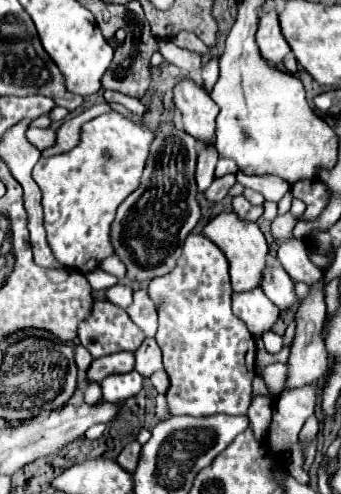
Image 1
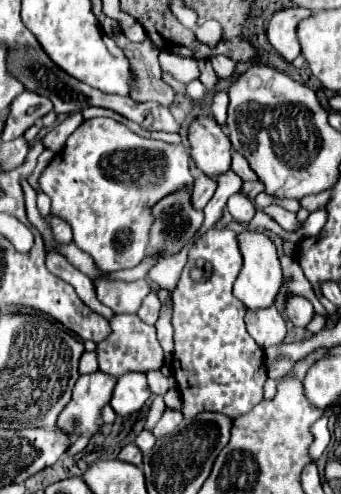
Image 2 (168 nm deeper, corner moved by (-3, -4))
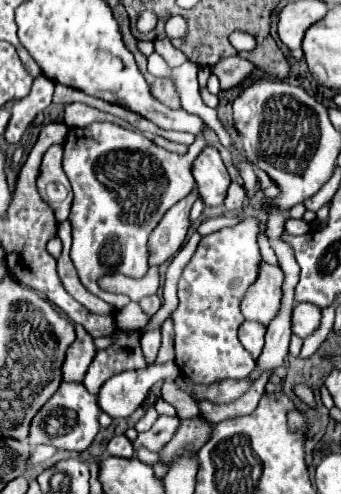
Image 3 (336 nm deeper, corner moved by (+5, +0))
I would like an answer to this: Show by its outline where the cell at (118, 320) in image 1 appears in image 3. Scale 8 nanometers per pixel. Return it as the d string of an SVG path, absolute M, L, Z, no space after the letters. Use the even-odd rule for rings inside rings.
M116 330L112 336L116 338L116 342L106 350L98 350L82 382L90 394L98 394L100 386L114 374L146 368L140 348L140 330Z

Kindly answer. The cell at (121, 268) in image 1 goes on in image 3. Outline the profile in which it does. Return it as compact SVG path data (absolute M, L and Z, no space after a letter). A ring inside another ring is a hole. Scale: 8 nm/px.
M152 330L152 332L144 332L142 334L142 350L144 350L144 360L146 364L154 364L158 348L160 348L160 330Z

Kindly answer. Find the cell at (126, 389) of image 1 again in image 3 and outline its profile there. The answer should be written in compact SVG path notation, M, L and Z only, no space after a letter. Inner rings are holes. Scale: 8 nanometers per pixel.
M174 362L168 366L152 364L146 370L128 370L112 376L98 392L98 406L110 418L128 418L146 398L148 390L158 380L174 380L180 370Z

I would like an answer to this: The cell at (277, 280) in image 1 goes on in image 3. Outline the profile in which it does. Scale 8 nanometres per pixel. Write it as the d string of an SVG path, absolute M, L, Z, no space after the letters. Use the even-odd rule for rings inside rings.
M296 304L294 312L292 312L292 334L300 336L304 340L306 336L310 336L312 332L318 330L320 320L322 320L322 314L316 306Z

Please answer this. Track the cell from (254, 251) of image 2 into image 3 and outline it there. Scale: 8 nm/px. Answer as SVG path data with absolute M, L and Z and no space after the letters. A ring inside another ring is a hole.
M262 262L256 282L248 288L248 292L242 300L244 318L268 326L268 322L280 310L280 298L282 298L280 286L282 286L282 282L284 282L282 270L278 266L270 266L270 264Z

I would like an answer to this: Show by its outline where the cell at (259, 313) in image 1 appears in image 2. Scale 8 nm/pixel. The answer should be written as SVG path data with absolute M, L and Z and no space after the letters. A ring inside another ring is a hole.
M274 304L266 310L246 310L246 328L260 348L282 344L286 336L286 320Z

